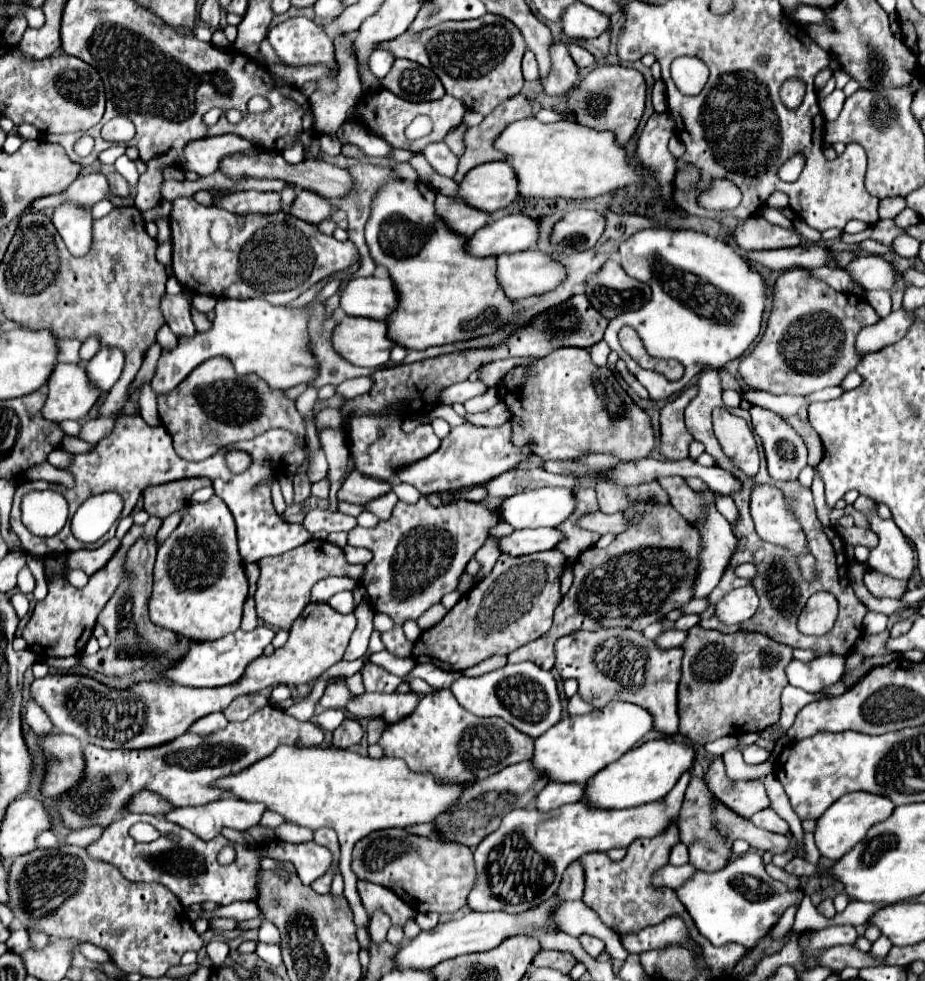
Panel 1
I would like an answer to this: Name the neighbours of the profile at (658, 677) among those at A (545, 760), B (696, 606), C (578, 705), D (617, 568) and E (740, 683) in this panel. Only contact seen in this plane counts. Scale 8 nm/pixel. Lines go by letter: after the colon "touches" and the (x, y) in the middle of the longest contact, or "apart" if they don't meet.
A: touches (633, 704)
B: apart
C: touches (585, 700)
D: touches (589, 630)
E: touches (677, 689)

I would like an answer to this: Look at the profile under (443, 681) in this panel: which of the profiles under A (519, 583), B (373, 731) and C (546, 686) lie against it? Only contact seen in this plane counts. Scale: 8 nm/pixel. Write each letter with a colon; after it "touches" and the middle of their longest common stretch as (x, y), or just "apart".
A: touches (437, 666)
B: apart
C: touches (454, 680)

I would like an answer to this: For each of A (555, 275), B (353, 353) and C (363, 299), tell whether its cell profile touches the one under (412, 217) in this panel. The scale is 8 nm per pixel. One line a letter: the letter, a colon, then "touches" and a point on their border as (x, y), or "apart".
A: touches (500, 284)
B: touches (388, 333)
C: touches (397, 294)

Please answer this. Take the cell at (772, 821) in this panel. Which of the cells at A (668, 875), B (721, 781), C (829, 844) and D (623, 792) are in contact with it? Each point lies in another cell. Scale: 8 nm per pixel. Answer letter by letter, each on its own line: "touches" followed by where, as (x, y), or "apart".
A: apart
B: touches (757, 811)
C: apart
D: apart

